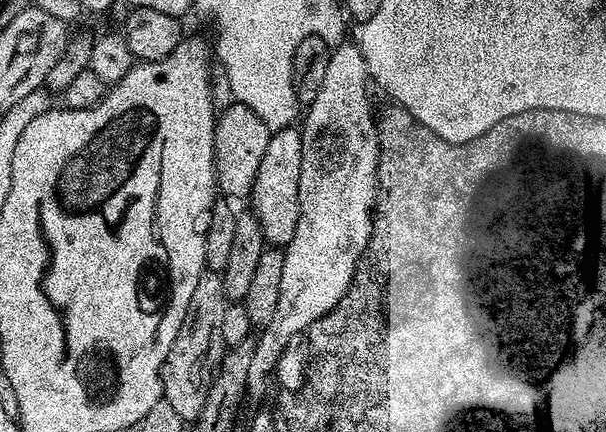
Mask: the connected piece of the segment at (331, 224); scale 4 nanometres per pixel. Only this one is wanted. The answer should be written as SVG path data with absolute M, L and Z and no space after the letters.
M344 41L329 54L329 70L317 97L306 108L301 119L301 185L297 185L299 212L297 230L293 241L283 251L285 265L281 272L281 294L273 321L258 332L255 339L253 361L249 365L249 381L246 385L245 403L250 410L262 408L267 395L267 378L272 378L278 358L285 349L289 337L306 332L325 313L329 313L341 301L355 276L355 267L363 256L371 236L371 221L375 210L375 193L379 178L379 124L377 111L371 108L371 91L367 66L361 49L354 42Z

